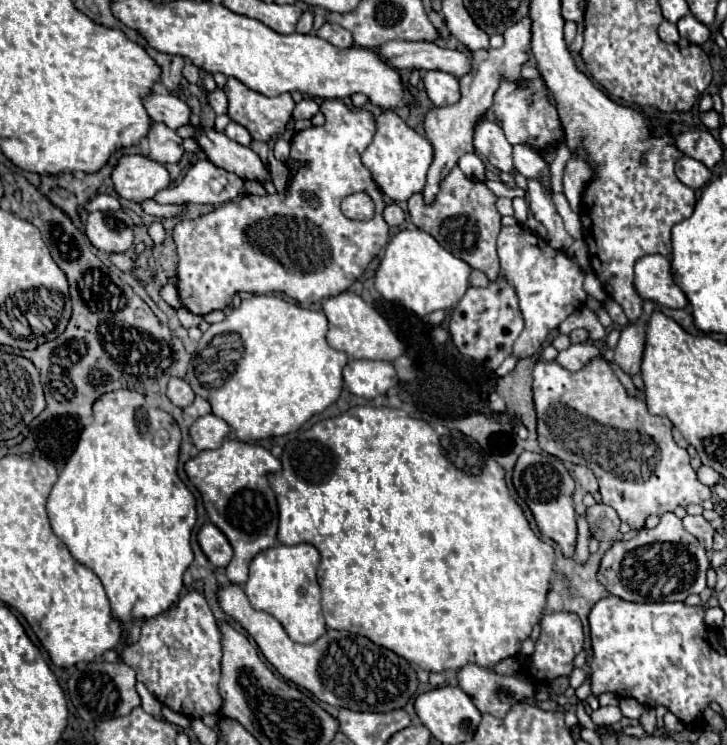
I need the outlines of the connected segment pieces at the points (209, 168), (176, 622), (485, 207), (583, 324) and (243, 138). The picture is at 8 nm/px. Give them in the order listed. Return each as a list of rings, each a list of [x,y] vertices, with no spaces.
[[[199,160],[191,166],[183,182],[175,188],[165,188],[153,198],[159,204],[223,204],[245,192],[243,180],[209,160]]]
[[[195,590],[187,592],[169,612],[147,620],[141,628],[139,642],[127,646],[119,654],[119,660],[129,664],[137,672],[137,680],[143,682],[147,690],[173,712],[179,712],[187,718],[203,718],[207,714],[217,714],[221,708],[221,696],[217,688],[221,678],[221,634],[207,600]]]
[[[455,166],[439,184],[437,198],[431,204],[425,204],[423,194],[409,198],[409,216],[411,222],[431,234],[447,252],[465,260],[471,268],[487,274],[489,280],[499,276],[499,258],[495,250],[497,234],[501,230],[501,214],[497,212],[497,196],[487,188],[485,182],[467,178],[459,166]]]
[[[583,306],[581,310],[577,310],[577,312],[568,316],[565,322],[559,326],[559,332],[568,335],[569,332],[577,328],[586,329],[591,340],[603,340],[605,338],[605,328],[601,326],[597,312],[589,310],[587,306]]]
[[[229,122],[227,128],[225,128],[225,134],[227,134],[231,140],[235,140],[235,142],[239,142],[239,144],[243,144],[243,146],[249,146],[249,142],[251,142],[251,136],[249,136],[247,128],[243,128],[243,126],[237,124],[237,122]]]

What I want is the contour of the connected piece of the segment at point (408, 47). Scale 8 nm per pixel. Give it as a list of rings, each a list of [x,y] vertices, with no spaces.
[[[393,40],[381,44],[377,54],[395,70],[441,70],[455,78],[461,78],[471,70],[471,58],[465,52],[441,48],[435,42]]]

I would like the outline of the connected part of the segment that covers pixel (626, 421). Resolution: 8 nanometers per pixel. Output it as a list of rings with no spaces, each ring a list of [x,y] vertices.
[[[595,356],[593,360],[589,360],[589,364],[585,364],[585,368],[577,370],[577,372],[569,372],[565,368],[561,368],[557,362],[545,362],[545,360],[539,360],[533,368],[533,402],[535,402],[535,412],[537,412],[537,442],[541,446],[541,450],[545,450],[547,454],[559,458],[559,460],[567,460],[571,464],[581,464],[581,466],[587,466],[589,470],[593,470],[593,474],[597,476],[599,480],[599,488],[601,488],[601,496],[603,496],[603,502],[609,504],[611,508],[617,510],[621,522],[627,522],[631,526],[631,530],[643,530],[645,528],[645,520],[647,516],[663,516],[665,512],[673,512],[675,506],[683,506],[687,508],[689,504],[701,504],[703,500],[709,500],[711,498],[711,488],[707,488],[705,484],[699,482],[695,470],[691,468],[689,464],[689,454],[685,448],[679,448],[671,436],[671,428],[673,424],[669,422],[669,418],[663,418],[663,416],[653,416],[649,414],[647,406],[645,406],[645,398],[643,398],[643,390],[639,390],[639,398],[631,398],[623,384],[619,382],[619,378],[615,376],[613,368],[609,366],[609,362],[601,356]]]

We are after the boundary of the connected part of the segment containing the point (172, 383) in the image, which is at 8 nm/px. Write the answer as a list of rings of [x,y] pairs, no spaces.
[[[173,376],[173,380],[169,380],[169,386],[167,386],[167,398],[169,398],[175,406],[185,408],[185,406],[189,406],[189,404],[195,400],[195,394],[193,394],[191,386],[189,386],[183,378]]]

